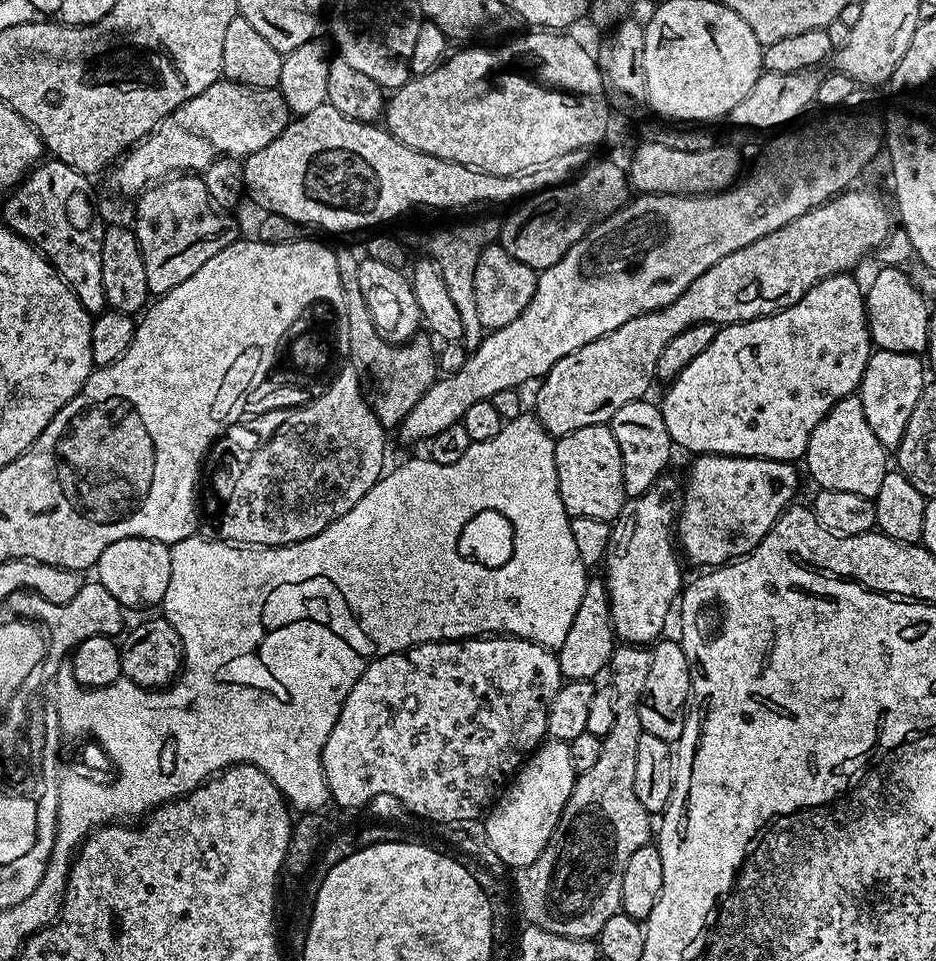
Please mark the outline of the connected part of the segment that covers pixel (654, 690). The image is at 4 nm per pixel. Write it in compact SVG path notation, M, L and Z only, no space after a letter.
M661 638L651 645L650 671L640 705L640 717L644 731L669 742L679 741L690 707L692 683L690 666L679 639Z

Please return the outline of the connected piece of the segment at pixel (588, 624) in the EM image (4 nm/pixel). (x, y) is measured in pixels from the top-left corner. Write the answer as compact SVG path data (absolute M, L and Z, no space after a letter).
M589 579L584 587L582 602L578 606L578 614L574 614L574 622L566 634L566 642L555 649L556 661L560 667L560 675L565 681L597 679L596 675L607 669L612 652L618 647L618 637L612 625L610 614L610 598L608 586L603 579Z

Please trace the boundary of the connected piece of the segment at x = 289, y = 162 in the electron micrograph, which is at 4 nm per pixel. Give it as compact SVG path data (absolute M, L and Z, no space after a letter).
M325 102L322 106L318 106L318 110L310 110L310 114L305 116L296 116L289 119L288 125L282 130L282 134L278 134L278 138L274 138L274 142L270 142L270 146L262 146L262 150L258 150L254 154L250 154L243 161L244 165L244 186L246 189L247 199L253 200L258 207L264 208L265 213L273 212L274 214L282 214L287 220L293 220L295 224L307 226L313 224L316 228L325 228L328 232L364 232L369 230L380 230L383 224L392 224L395 220L400 220L405 216L412 224L417 224L424 231L424 248L427 255L436 264L438 270L441 271L442 279L446 282L447 292L450 293L451 301L454 302L455 309L458 310L459 317L462 318L462 326L464 327L464 336L462 343L466 352L474 352L481 345L486 335L486 329L480 322L477 311L477 303L474 296L474 270L478 264L479 255L482 254L485 247L493 243L497 239L498 233L502 227L502 212L500 216L500 208L507 209L511 200L515 202L523 201L525 198L537 193L543 192L545 188L553 186L563 186L573 179L589 163L589 153L583 148L574 150L570 154L562 154L562 158L558 158L553 164L545 164L543 168L535 169L531 172L525 172L518 176L495 176L494 174L486 174L479 172L476 168L467 168L461 164L455 164L449 160L442 158L434 158L430 154L422 154L418 150L414 150L410 146L406 146L402 142L398 142L398 138L394 138L388 133L387 127L377 126L372 122L363 120L355 120L354 118L346 118L346 114L342 114L335 106Z

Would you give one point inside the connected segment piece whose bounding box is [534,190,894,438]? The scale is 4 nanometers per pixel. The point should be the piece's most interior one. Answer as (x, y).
(587, 387)

